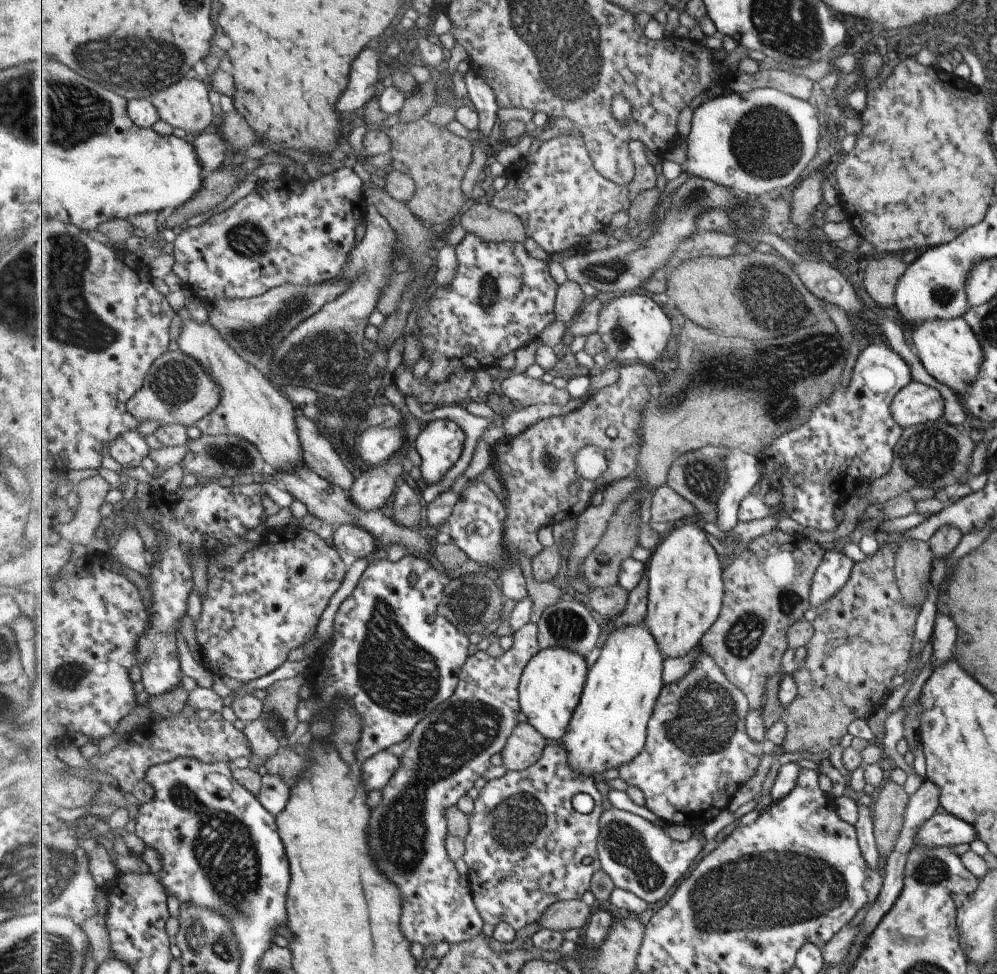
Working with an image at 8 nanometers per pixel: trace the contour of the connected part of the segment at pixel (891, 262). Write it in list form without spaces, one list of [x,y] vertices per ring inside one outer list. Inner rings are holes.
[[[887,254],[869,261],[863,274],[865,292],[880,307],[893,308],[894,287],[905,270],[906,266],[898,254]]]

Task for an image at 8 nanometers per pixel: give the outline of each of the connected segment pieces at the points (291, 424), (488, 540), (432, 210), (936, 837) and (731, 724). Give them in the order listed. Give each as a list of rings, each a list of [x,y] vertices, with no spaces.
[[[184,308],[178,316],[181,320],[181,332],[176,342],[177,347],[195,357],[222,388],[219,406],[196,424],[200,432],[210,435],[231,434],[248,440],[253,446],[257,446],[268,469],[276,472],[307,466],[298,430],[298,417],[295,417],[295,408],[290,398],[271,384],[261,370],[243,360],[221,336],[219,329],[207,319],[203,323],[199,322],[199,318]]]
[[[473,479],[454,507],[448,521],[448,530],[452,542],[498,580],[505,598],[518,603],[528,596],[527,582],[517,557],[511,557],[510,549],[506,548],[507,517],[506,506],[503,506],[499,496],[483,480]]]
[[[427,116],[413,124],[395,125],[388,136],[392,141],[389,155],[392,156],[393,170],[405,172],[417,184],[416,194],[406,206],[422,222],[441,224],[445,228],[468,200],[461,190],[461,182],[473,160],[473,146],[469,138],[455,136],[447,126],[437,126]]]
[[[933,814],[919,829],[914,844],[928,847],[953,847],[958,850],[967,847],[976,840],[971,824],[951,814]]]
[[[702,650],[697,657],[696,665],[677,683],[669,684],[663,688],[662,695],[659,698],[658,705],[655,708],[654,716],[649,723],[649,736],[647,738],[646,748],[631,763],[625,764],[618,769],[620,777],[628,786],[638,787],[646,797],[645,807],[653,812],[660,820],[666,824],[681,824],[690,828],[703,828],[707,822],[717,818],[723,811],[729,808],[729,802],[735,793],[742,786],[751,780],[751,776],[757,772],[757,766],[761,762],[761,756],[768,751],[767,742],[757,742],[750,738],[746,730],[746,719],[750,714],[750,702],[745,693],[723,673],[719,664],[706,651]]]

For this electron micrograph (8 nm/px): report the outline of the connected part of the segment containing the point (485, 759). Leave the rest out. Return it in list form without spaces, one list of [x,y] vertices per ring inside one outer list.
[[[527,623],[513,635],[512,647],[502,656],[493,658],[481,651],[469,657],[454,696],[424,719],[409,737],[409,748],[400,757],[395,775],[383,788],[383,800],[375,808],[375,816],[371,816],[371,848],[375,848],[375,860],[379,860],[379,868],[387,872],[387,878],[393,884],[399,884],[403,900],[407,900],[403,934],[411,942],[422,945],[425,952],[427,947],[439,942],[463,943],[482,934],[485,922],[475,905],[473,892],[469,886],[463,886],[461,874],[446,848],[449,836],[447,814],[489,770],[493,754],[502,753],[520,724],[520,684],[527,664],[542,650],[538,635],[538,624]]]

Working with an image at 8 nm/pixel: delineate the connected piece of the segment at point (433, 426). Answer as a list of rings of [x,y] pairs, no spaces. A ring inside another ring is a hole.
[[[435,420],[424,426],[415,447],[422,465],[422,485],[434,485],[445,478],[445,474],[459,462],[463,454],[465,434],[451,420]]]

